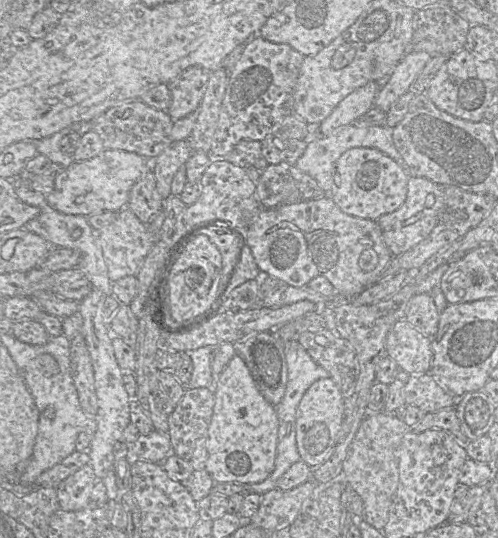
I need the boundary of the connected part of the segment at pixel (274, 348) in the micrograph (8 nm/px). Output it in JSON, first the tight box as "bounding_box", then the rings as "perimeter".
{"bounding_box":[211,328,287,406],"perimeter":[[[278,328],[276,330],[259,332],[249,338],[243,338],[238,341],[211,346],[211,372],[214,384],[228,362],[234,356],[239,356],[245,362],[261,395],[273,406],[276,406],[281,401],[287,384],[287,363],[285,359],[285,343],[278,335]]]}

